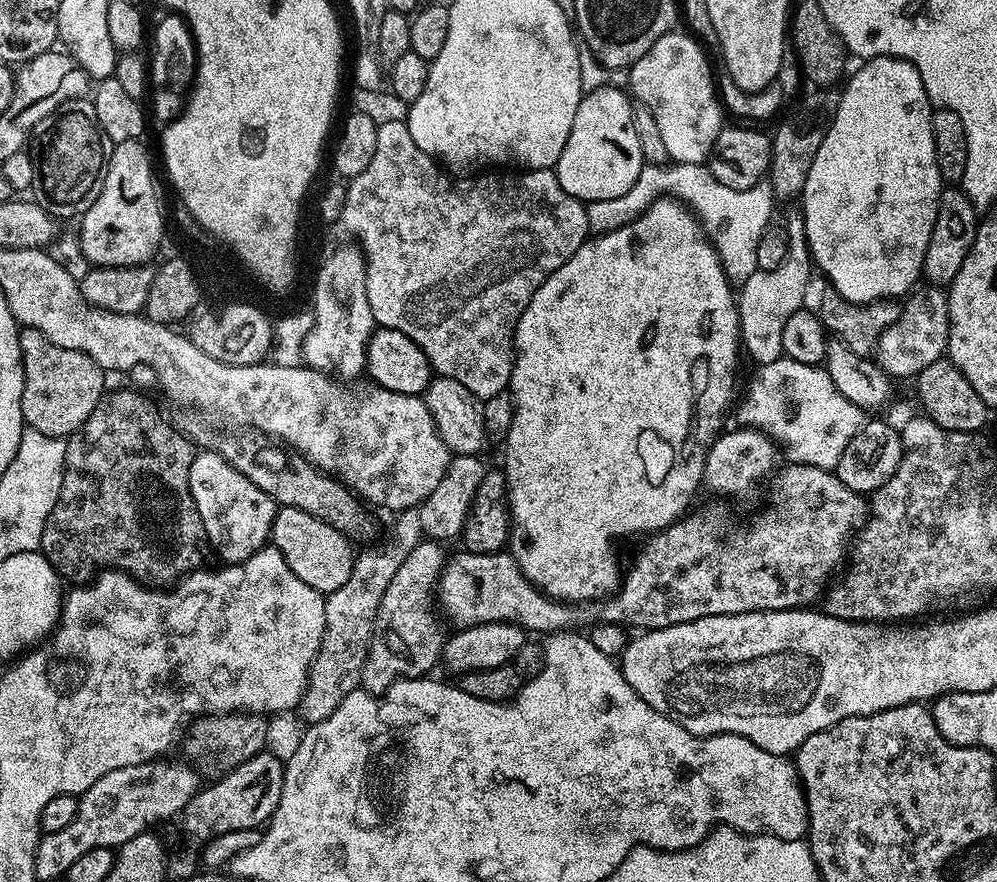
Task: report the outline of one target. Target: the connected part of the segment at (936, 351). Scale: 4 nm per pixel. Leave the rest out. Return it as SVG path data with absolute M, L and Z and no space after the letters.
M920 286L903 301L900 316L876 343L874 359L883 372L889 377L908 376L915 378L919 372L926 370L930 362L938 362L948 350L948 331L950 330L950 310L948 309L948 293L940 286Z

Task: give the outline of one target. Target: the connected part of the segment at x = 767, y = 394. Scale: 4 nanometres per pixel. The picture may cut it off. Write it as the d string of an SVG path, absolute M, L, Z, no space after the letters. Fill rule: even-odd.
M781 358L769 364L759 365L755 371L748 389L744 392L744 397L741 400L739 397L735 405L735 423L745 428L756 428L772 437L783 459L785 456L785 461L835 470L842 458L842 450L850 446L850 438L854 438L854 434L858 434L858 430L862 430L862 426L866 423L865 409L854 406L850 398L842 398L838 386L830 382L830 374L823 366Z

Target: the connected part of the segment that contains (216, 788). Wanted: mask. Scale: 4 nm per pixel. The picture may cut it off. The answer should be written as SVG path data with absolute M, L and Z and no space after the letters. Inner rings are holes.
M271 750L254 754L241 764L229 767L228 773L221 780L216 780L213 784L205 783L193 800L184 807L183 831L197 836L200 842L207 842L230 830L250 830L267 825L274 810L280 805L285 767L285 761L279 760Z

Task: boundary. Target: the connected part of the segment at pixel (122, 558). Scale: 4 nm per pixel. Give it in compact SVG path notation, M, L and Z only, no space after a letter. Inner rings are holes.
M124 386L121 392L105 391L98 406L94 406L94 414L90 414L90 418L86 418L86 422L82 422L82 426L77 432L73 432L71 436L67 437L62 490L58 494L58 502L50 514L50 518L46 518L46 526L42 530L42 542L40 543L40 551L56 567L57 573L65 581L87 582L101 570L115 570L125 572L149 588L163 589L165 586L175 585L185 576L189 576L191 572L203 569L205 567L204 559L207 558L208 552L210 556L206 526L202 522L202 518L198 514L198 506L194 506L194 498L190 494L190 466L194 462L197 449L187 435L177 425L176 429L144 396L147 395L128 386Z

